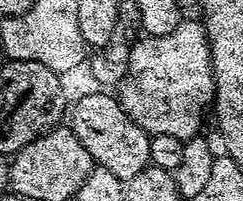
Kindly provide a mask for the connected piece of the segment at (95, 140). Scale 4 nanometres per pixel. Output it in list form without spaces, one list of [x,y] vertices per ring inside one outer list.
[[[100,93],[104,94],[86,94],[79,100],[72,129],[80,144],[88,148],[91,163],[104,166],[112,176],[125,180],[150,165],[150,135],[126,115],[126,109],[113,93]]]

